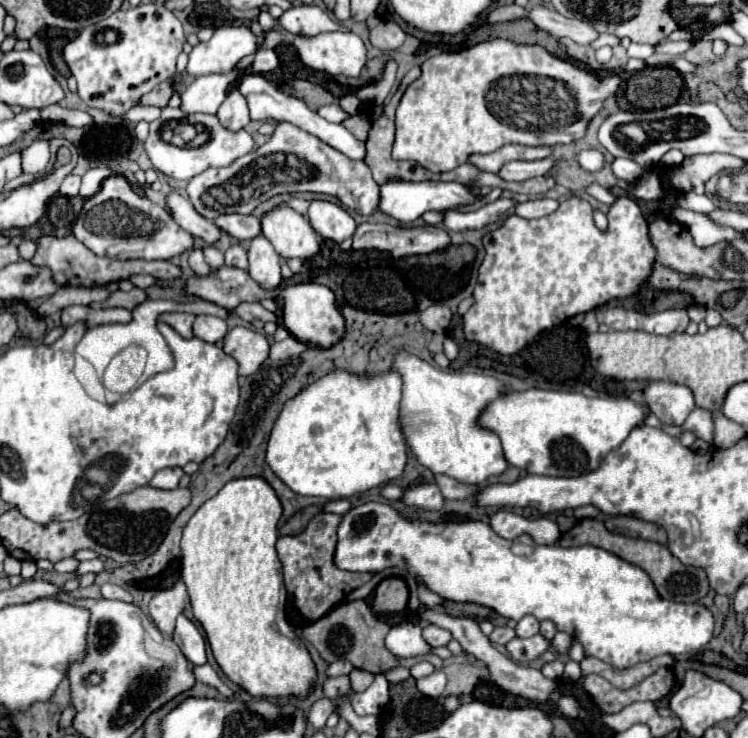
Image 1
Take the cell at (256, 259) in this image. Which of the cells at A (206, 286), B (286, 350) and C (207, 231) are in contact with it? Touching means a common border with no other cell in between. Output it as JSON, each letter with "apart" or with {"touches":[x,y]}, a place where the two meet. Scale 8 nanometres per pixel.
{"A":{"touches":[258,284]},"B":"apart","C":"apart"}

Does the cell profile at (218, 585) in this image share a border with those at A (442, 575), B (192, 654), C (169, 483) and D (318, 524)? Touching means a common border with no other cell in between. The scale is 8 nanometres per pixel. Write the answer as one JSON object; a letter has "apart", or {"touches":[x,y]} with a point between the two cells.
{"A":"apart","B":{"touches":[202,633]},"C":"apart","D":{"touches":[281,567]}}

